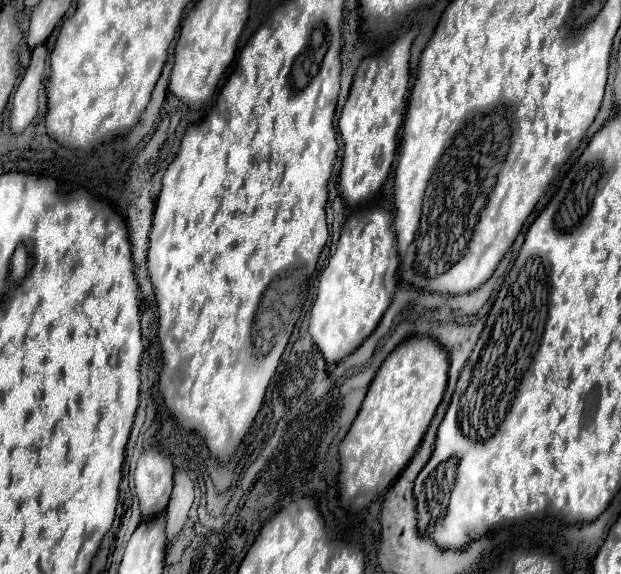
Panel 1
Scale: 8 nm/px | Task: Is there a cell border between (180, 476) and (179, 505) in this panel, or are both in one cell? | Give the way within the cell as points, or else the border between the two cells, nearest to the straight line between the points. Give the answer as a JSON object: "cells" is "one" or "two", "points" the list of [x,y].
{"cells":"one","points":[[181,491]]}

